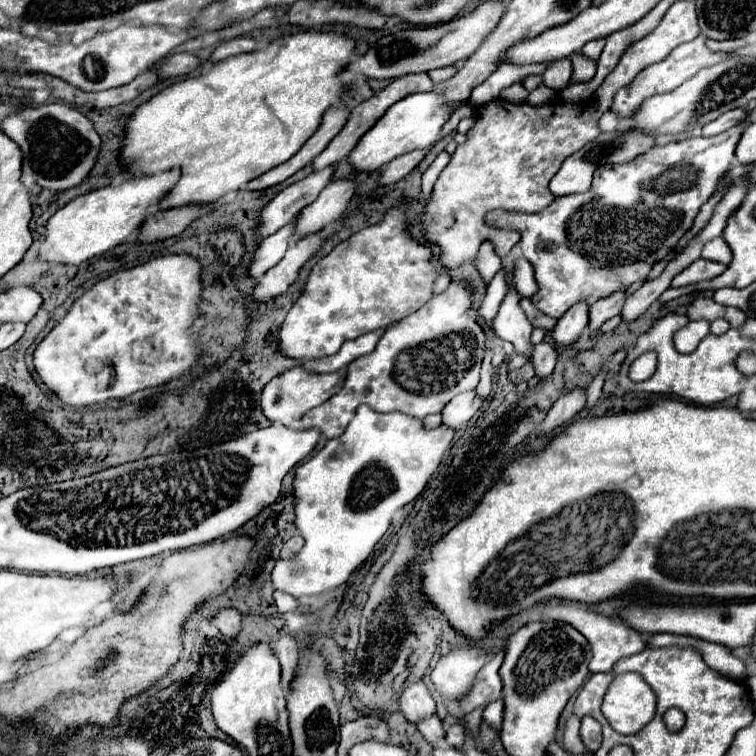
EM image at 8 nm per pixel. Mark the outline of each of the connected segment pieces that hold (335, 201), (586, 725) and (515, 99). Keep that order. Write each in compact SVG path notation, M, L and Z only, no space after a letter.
M353 179L331 181L319 193L319 197L299 213L297 237L315 233L321 227L325 227L327 223L341 217L343 211L349 207L349 201L355 195L355 191L357 191L357 183Z
M593 717L581 719L581 741L589 753L595 753L601 745L601 725Z
M515 83L515 85L511 85L511 87L501 91L501 99L509 101L509 103L525 103L527 95L529 93L527 93L527 89L521 83Z

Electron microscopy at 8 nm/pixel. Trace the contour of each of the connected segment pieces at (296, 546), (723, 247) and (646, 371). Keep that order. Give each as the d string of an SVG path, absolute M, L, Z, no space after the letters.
M293 535L281 549L281 557L291 557L295 555L299 549L303 547L303 537L301 535Z
M715 237L709 243L705 243L701 257L709 259L709 261L719 261L719 263L727 265L731 261L731 249L723 241L723 237Z
M647 351L641 357L637 357L637 361L633 361L629 369L629 377L633 381L645 381L651 377L653 371L655 371L655 351Z

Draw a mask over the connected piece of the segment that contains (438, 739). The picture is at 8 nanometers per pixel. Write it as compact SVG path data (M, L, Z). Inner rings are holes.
M431 717L431 719L425 719L421 721L419 725L419 731L423 733L423 737L429 741L429 745L437 747L443 743L443 737L445 737L445 729L441 725L441 719L439 717Z

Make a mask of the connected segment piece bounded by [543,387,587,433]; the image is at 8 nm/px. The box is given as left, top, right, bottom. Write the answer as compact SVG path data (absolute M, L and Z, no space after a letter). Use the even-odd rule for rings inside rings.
M577 387L565 395L559 397L559 401L553 403L553 409L549 409L545 421L543 421L543 433L553 431L559 425L569 423L587 403L587 389Z

